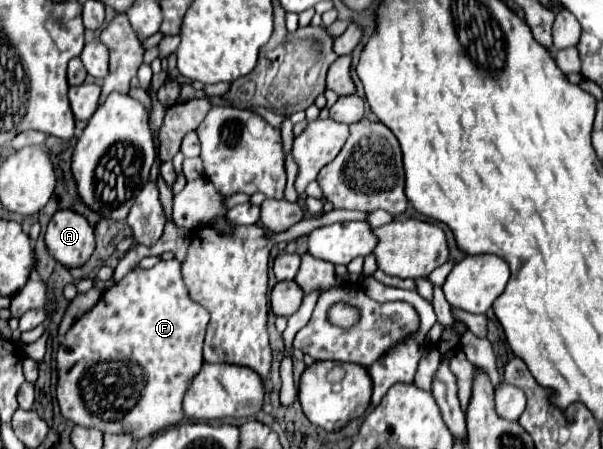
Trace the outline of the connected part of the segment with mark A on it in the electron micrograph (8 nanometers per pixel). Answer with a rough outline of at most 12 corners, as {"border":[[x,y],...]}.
{"border":[[70,209],[54,213],[48,255],[70,269],[94,253],[94,229]]}

